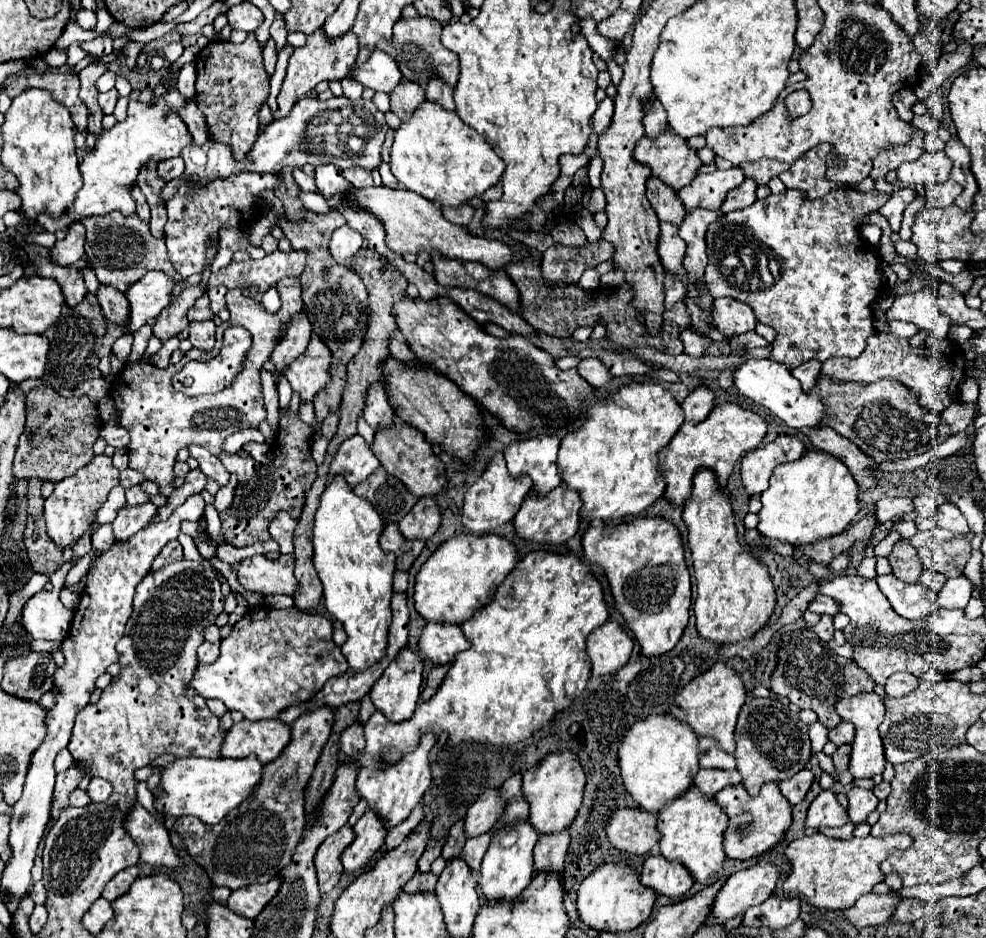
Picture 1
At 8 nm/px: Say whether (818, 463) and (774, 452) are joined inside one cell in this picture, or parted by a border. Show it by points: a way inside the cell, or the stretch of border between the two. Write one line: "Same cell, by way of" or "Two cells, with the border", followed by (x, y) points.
Two cells, with the border (759, 497), (759, 495), (762, 495), (762, 492), (769, 488), (769, 481), (774, 468), (782, 464), (801, 460), (807, 451)

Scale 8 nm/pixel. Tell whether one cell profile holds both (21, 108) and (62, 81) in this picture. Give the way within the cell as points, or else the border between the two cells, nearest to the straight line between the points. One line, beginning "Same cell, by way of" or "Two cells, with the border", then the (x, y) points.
Two cells, with the border (13, 98), (30, 88), (47, 89), (56, 102), (63, 104), (68, 109), (75, 126), (75, 131)

